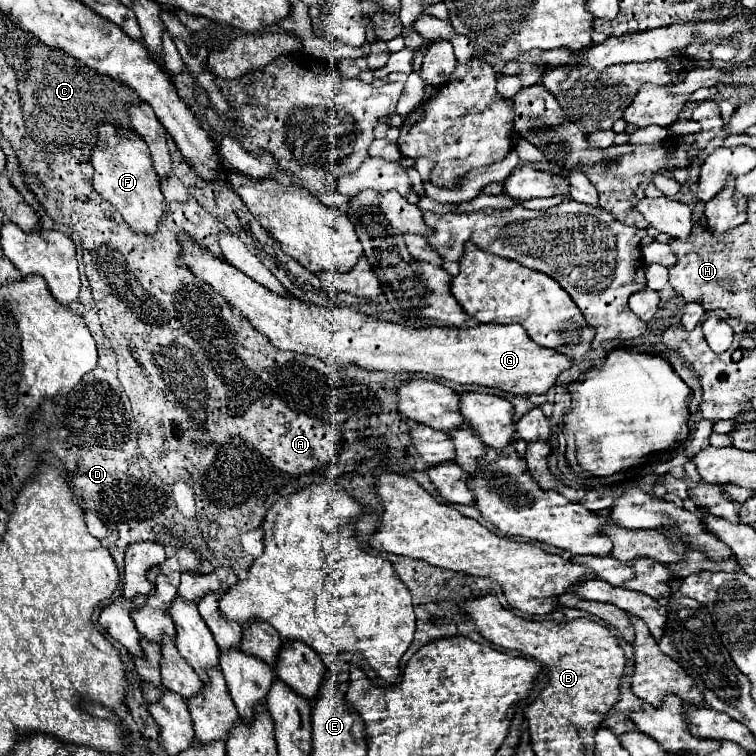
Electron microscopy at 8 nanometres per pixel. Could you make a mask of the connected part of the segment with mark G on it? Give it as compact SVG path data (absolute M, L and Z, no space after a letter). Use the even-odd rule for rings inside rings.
M180 237L180 241L184 245L180 263L188 265L200 281L212 285L278 349L316 355L330 365L354 363L364 369L392 373L428 373L460 385L478 383L498 387L512 395L546 393L556 383L556 377L574 365L574 361L562 353L536 345L520 325L480 323L464 329L410 329L372 319L370 315L356 313L350 307L316 307L298 299L288 299L268 291L234 265L212 257L188 237Z

